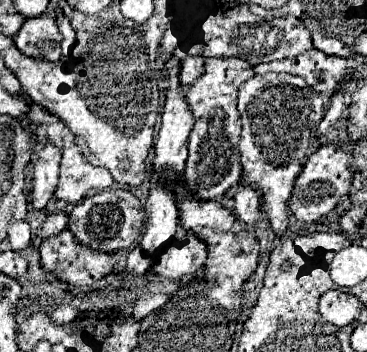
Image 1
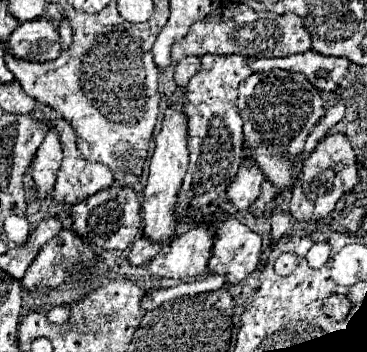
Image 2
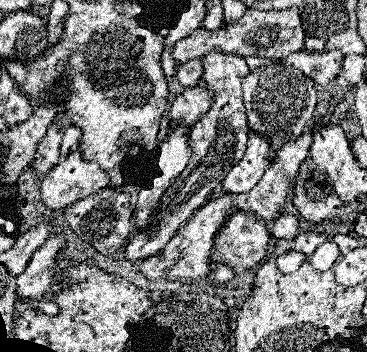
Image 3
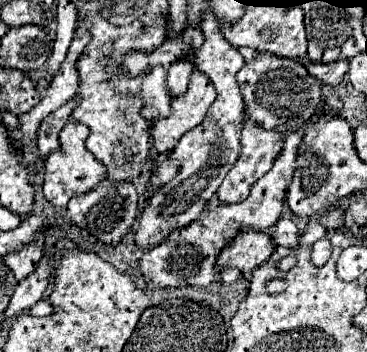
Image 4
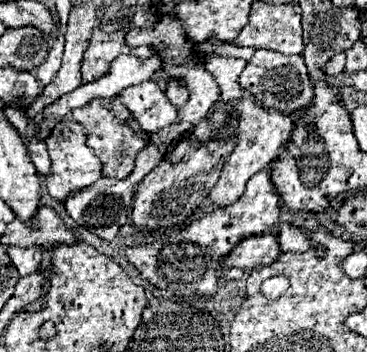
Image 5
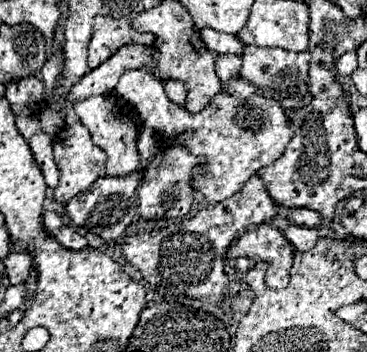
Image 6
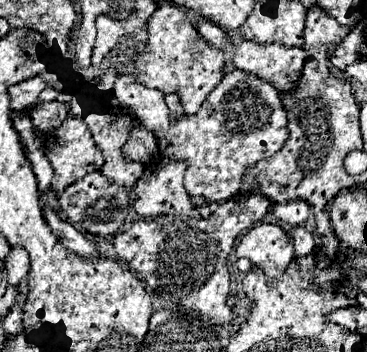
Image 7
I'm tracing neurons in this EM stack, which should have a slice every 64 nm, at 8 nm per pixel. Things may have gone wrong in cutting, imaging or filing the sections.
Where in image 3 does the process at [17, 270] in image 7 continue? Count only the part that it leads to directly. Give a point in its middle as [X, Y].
[16, 260]

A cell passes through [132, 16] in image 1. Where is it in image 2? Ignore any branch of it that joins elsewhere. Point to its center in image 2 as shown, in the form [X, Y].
[135, 6]

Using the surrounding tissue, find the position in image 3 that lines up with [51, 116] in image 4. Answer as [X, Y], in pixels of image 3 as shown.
[48, 124]

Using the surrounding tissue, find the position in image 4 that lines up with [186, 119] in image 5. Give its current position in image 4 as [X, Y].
[186, 118]

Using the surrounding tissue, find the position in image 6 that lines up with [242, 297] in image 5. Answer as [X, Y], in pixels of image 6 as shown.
[247, 291]

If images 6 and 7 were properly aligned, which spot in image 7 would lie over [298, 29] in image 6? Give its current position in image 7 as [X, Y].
[293, 30]

